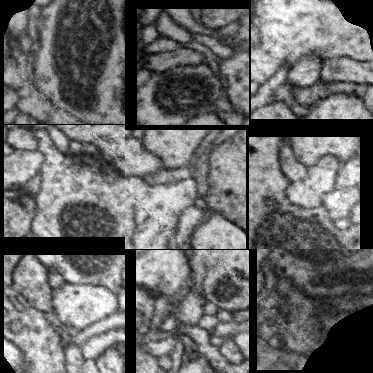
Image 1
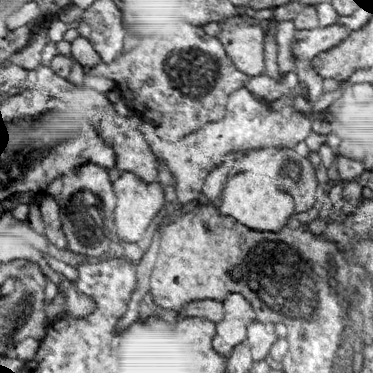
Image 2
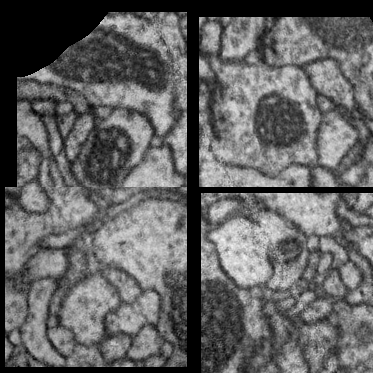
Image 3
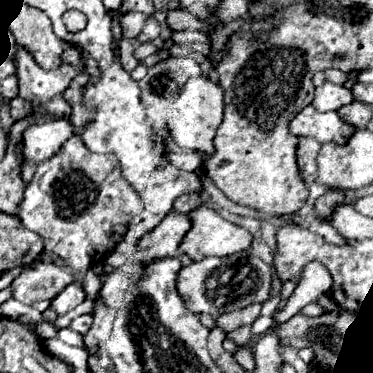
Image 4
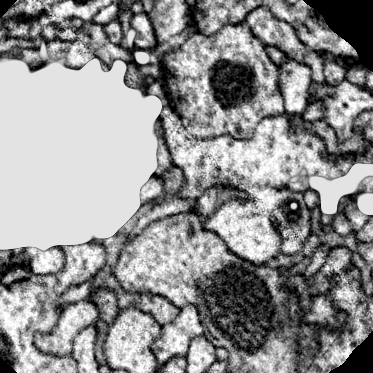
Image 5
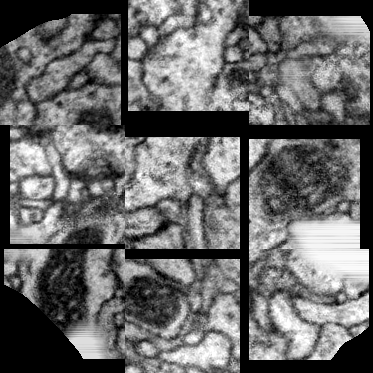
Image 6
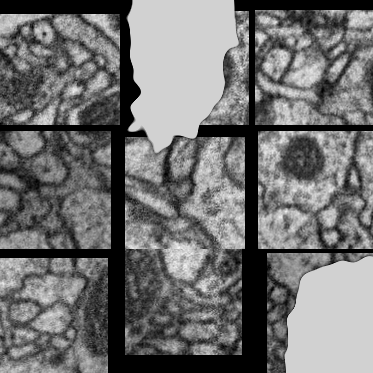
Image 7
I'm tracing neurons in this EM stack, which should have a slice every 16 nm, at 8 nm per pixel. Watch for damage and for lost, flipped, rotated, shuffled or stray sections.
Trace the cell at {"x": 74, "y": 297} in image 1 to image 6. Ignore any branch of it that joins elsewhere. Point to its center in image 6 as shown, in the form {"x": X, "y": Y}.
{"x": 104, "y": 68}

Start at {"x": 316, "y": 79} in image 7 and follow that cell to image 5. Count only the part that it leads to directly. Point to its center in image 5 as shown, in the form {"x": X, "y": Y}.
{"x": 171, "y": 14}

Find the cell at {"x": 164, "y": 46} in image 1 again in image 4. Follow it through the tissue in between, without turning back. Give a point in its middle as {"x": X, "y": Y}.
{"x": 241, "y": 336}

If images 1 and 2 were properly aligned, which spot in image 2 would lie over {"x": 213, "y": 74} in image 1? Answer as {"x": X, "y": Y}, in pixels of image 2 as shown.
{"x": 84, "y": 252}

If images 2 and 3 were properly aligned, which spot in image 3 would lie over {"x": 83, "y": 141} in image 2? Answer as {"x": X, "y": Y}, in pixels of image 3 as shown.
{"x": 156, "y": 94}

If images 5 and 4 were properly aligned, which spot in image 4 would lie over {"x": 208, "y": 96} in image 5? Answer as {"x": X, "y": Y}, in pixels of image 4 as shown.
{"x": 96, "y": 210}

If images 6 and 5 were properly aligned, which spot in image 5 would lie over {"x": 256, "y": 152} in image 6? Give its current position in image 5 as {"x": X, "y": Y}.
{"x": 254, "y": 256}

